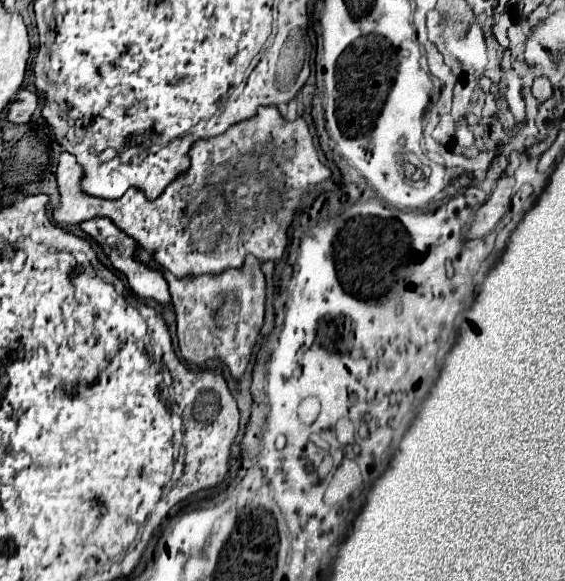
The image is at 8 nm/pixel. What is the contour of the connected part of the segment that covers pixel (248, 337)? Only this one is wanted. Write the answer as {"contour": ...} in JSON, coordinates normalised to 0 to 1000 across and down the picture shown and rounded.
{"contour":[[[242,427],[235,444],[292,472],[306,534],[313,544],[313,582],[320,613],[338,627],[359,627],[373,616],[384,616],[405,630],[416,651],[427,651],[465,561],[469,475],[458,461],[458,448],[441,437],[434,441],[427,461],[402,461],[388,472],[310,478],[271,444],[267,434],[253,427]]]}

